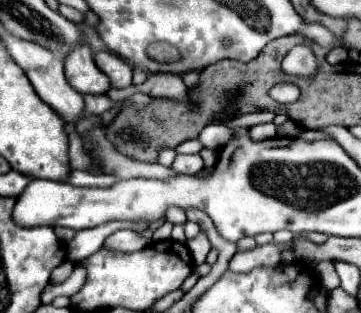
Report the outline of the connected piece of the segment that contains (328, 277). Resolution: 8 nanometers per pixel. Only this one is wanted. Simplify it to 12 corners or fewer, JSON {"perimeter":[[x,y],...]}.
{"perimeter":[[332,262],[316,266],[320,284],[327,291],[340,286]]}

